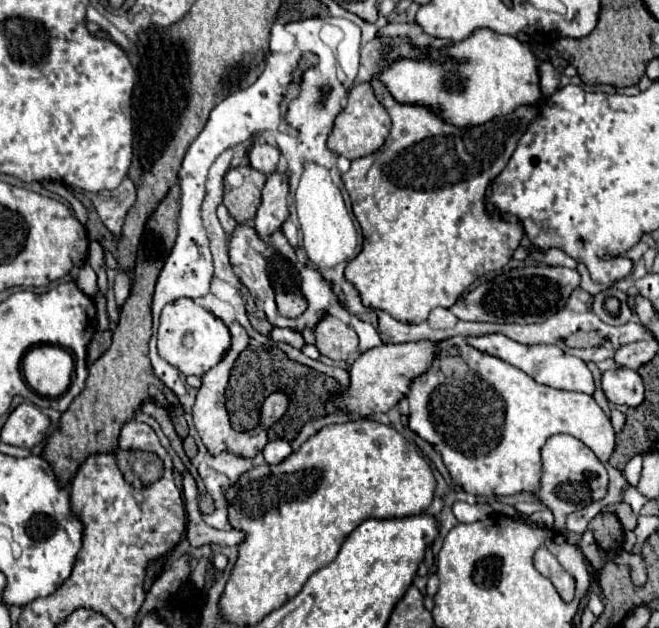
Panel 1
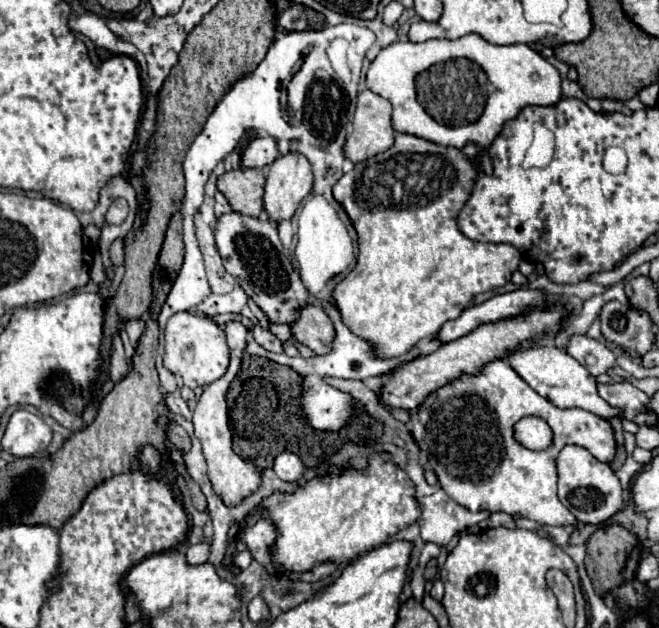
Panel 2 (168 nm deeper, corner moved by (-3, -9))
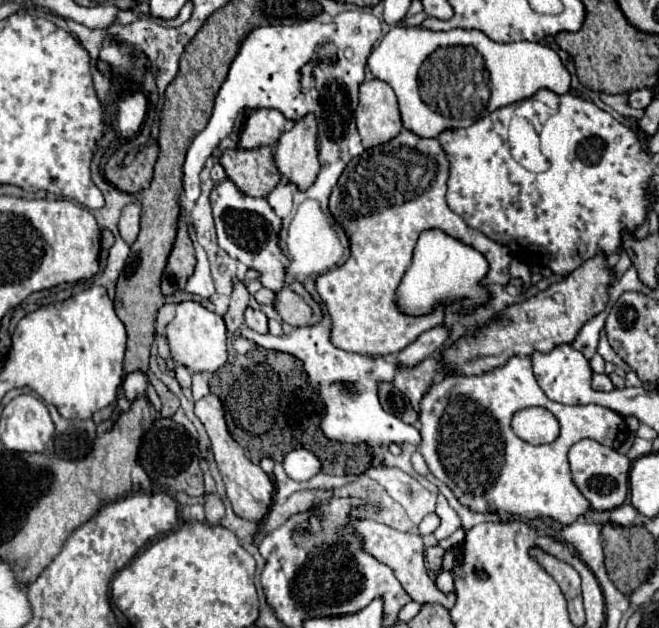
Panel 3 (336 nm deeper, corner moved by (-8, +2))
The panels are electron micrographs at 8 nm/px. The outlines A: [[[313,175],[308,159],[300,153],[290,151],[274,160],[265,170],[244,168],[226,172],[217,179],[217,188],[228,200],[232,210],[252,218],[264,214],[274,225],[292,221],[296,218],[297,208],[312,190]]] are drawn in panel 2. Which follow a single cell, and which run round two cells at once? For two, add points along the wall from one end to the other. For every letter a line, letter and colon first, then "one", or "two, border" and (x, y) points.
A: two, border (265, 171), (262, 195), (262, 210), (264, 213)

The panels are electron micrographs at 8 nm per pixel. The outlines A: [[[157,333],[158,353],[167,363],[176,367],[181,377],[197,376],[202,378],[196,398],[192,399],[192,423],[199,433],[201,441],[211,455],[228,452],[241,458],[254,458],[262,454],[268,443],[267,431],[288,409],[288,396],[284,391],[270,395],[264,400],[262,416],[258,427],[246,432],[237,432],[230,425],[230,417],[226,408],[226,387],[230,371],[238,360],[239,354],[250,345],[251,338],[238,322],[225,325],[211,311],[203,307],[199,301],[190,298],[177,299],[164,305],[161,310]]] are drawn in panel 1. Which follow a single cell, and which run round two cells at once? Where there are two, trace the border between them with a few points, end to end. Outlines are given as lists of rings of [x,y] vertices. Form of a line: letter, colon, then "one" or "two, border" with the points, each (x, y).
A: two, border (228, 325), (227, 328), (231, 337), (230, 345), (220, 361), (202, 378)

